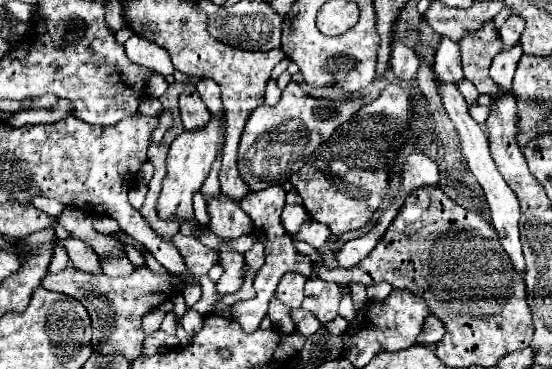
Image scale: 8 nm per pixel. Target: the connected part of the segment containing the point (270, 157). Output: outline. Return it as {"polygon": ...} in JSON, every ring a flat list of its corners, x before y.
{"polygon":[[288,83,288,87,282,91,278,105,274,107,260,105,248,117,238,147,240,177,252,191,260,191,276,183,284,185,306,163,312,151,318,149,322,141,330,139,334,129,346,123,354,113,358,113,362,105,364,105,362,99,354,99,354,101,314,99,304,95,298,83]]}

